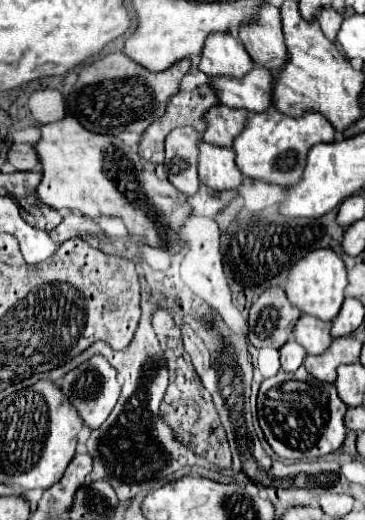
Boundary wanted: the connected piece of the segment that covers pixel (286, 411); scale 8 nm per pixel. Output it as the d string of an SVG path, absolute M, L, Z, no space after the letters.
M301 366L297 372L279 372L277 376L263 380L257 398L257 412L259 426L273 452L289 460L331 454L343 444L347 434L343 422L347 406L339 398L335 384L319 382L305 370L305 366Z

